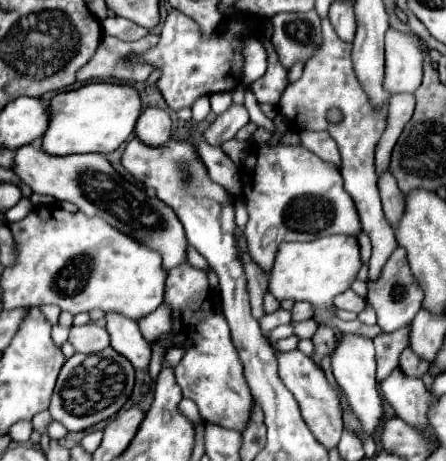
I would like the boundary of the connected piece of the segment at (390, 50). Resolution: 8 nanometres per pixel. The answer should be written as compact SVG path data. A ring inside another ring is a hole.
M388 29L384 89L394 93L414 93L422 83L422 39Z

